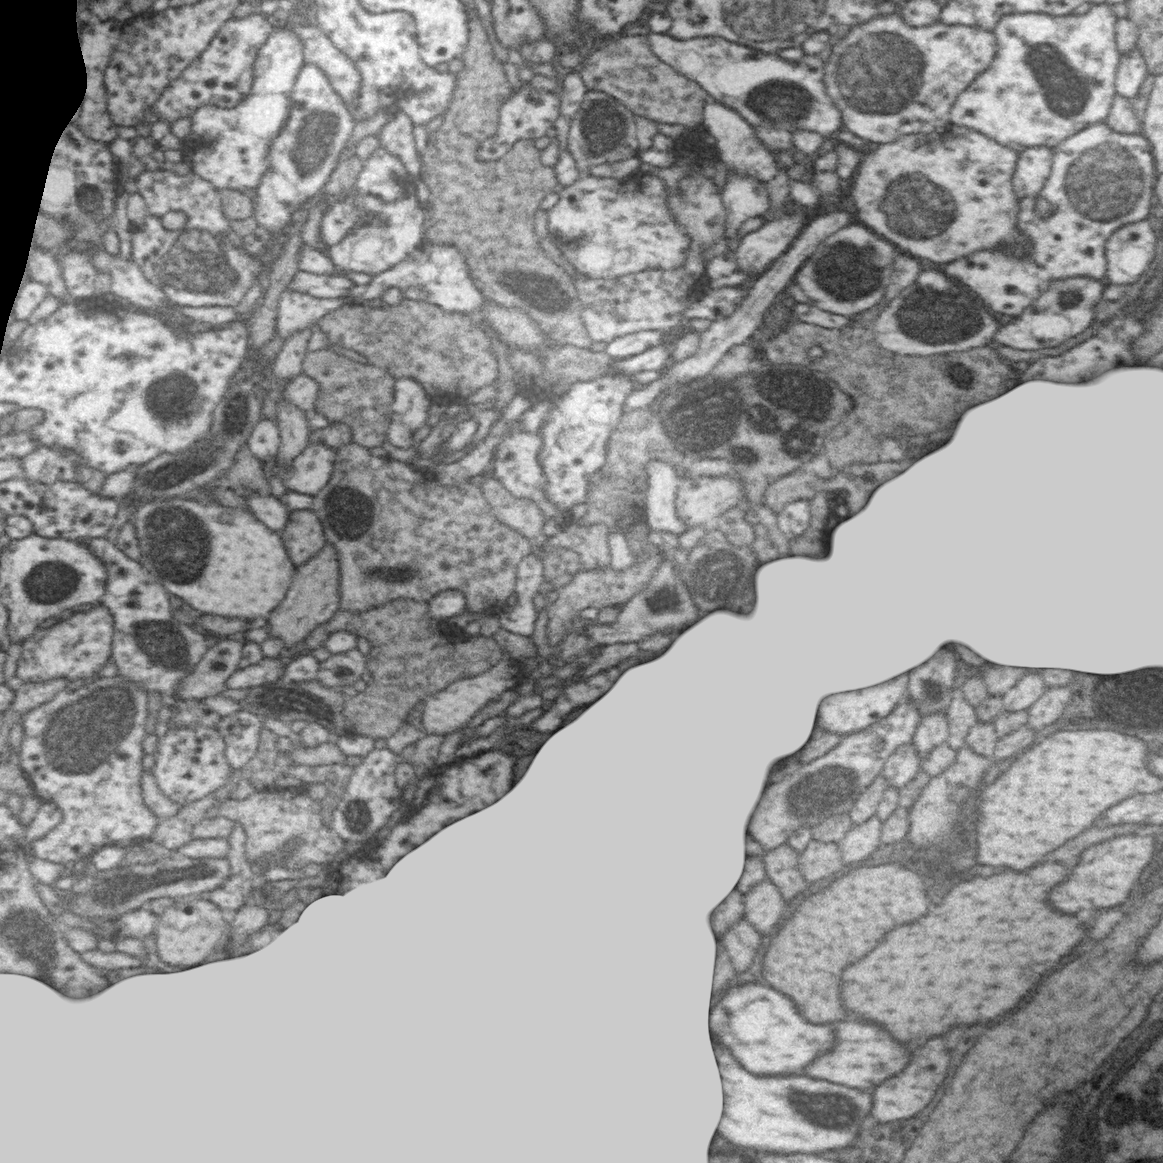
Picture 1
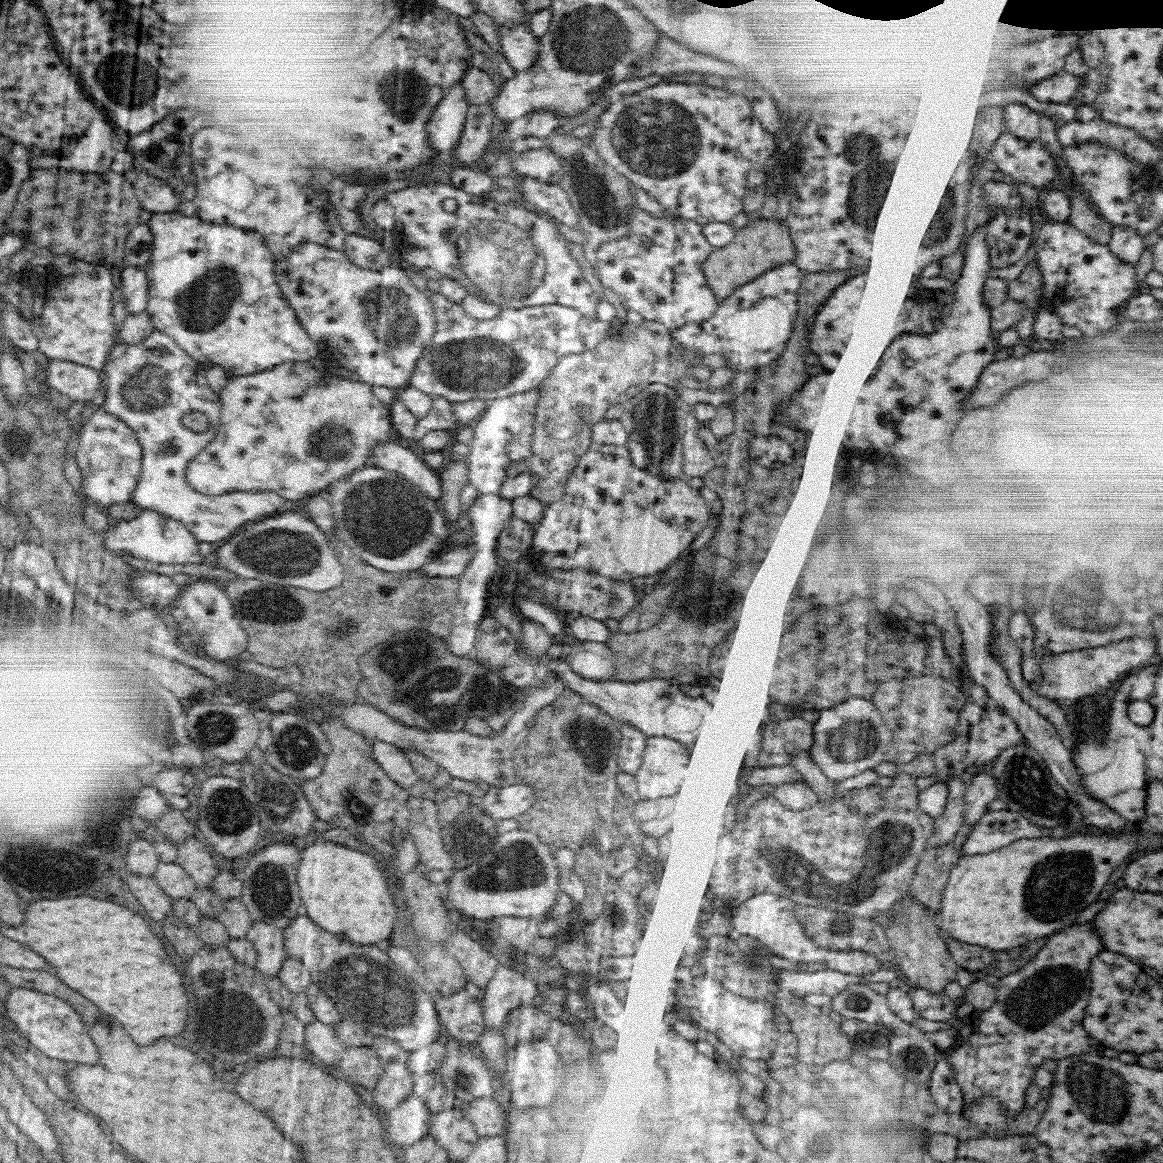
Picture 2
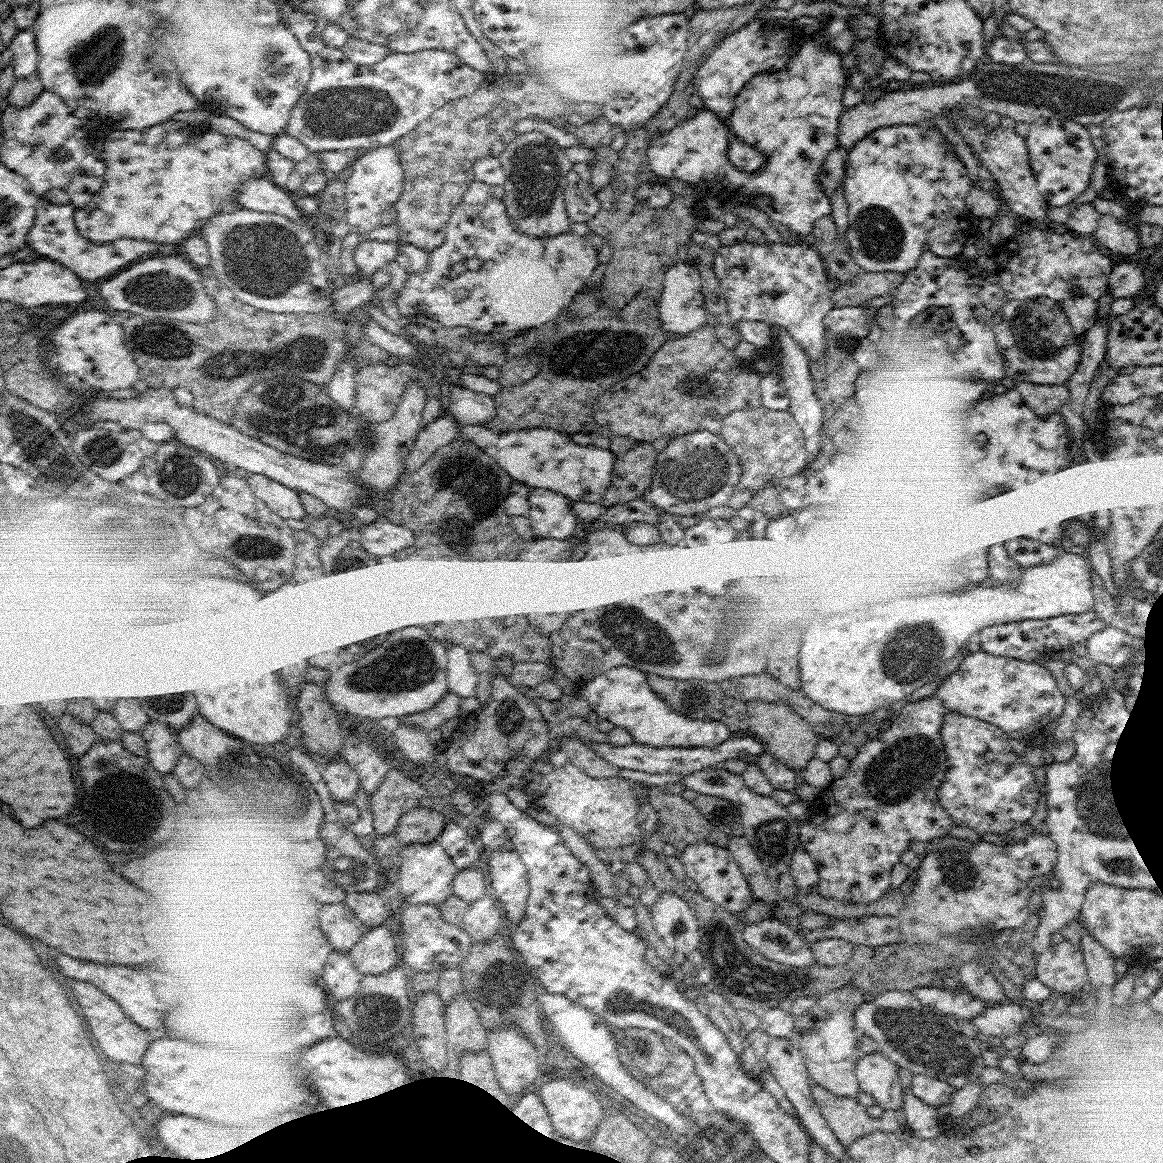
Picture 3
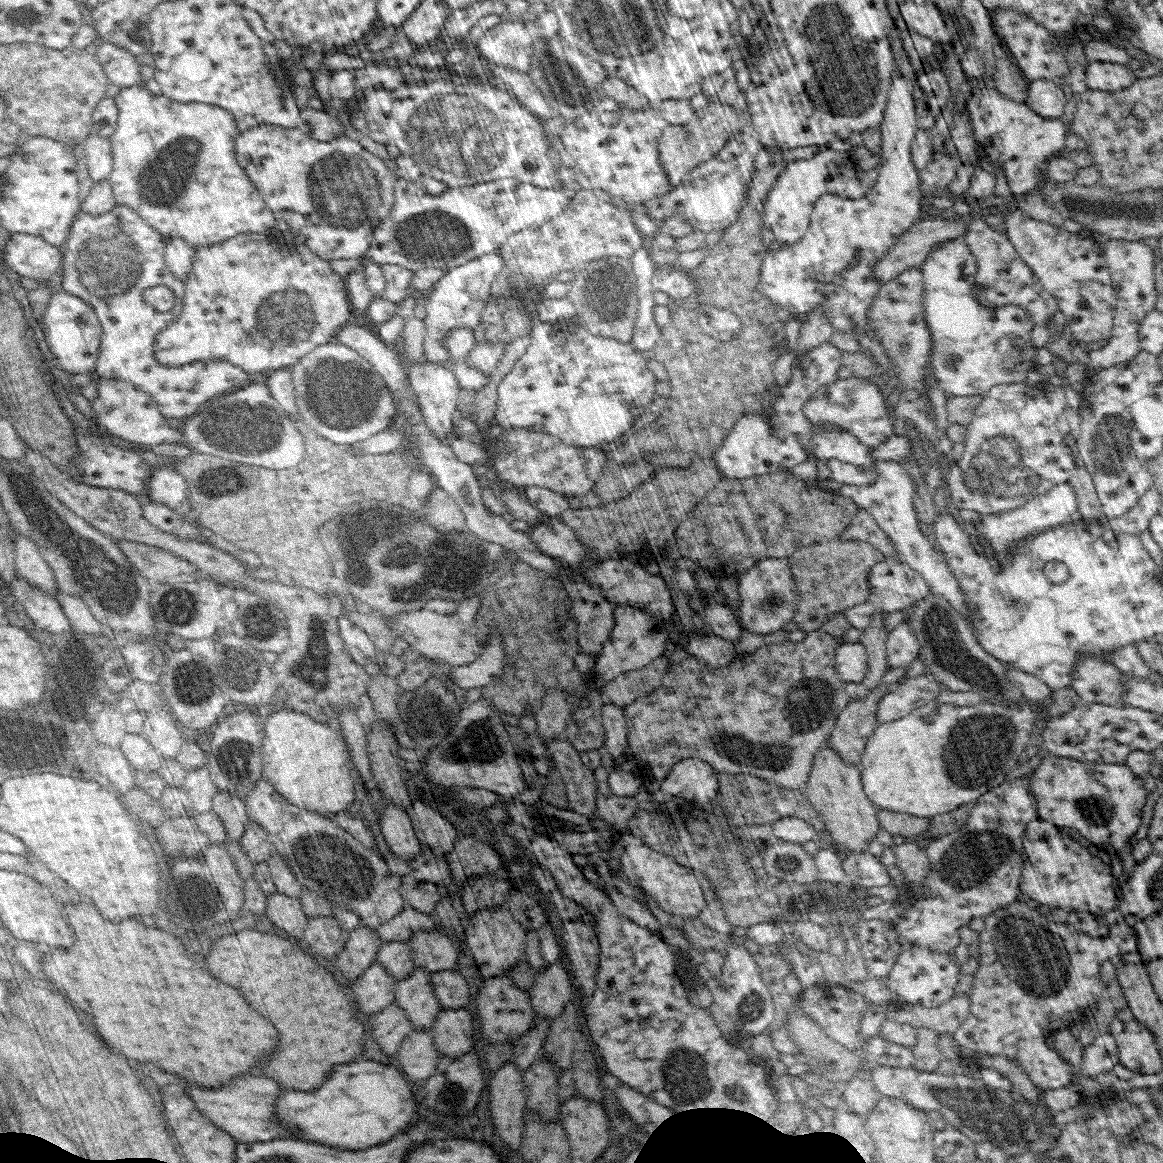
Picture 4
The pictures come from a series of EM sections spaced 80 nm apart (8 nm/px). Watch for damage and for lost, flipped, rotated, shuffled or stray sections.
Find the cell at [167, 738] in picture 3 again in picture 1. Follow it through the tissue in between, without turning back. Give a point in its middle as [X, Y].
[931, 731]

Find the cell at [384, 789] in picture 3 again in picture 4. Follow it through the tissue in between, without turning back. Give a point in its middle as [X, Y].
[471, 857]

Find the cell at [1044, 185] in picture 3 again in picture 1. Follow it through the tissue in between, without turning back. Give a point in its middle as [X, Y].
[98, 40]

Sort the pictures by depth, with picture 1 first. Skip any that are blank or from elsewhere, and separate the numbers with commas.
1, 4, 2, 3

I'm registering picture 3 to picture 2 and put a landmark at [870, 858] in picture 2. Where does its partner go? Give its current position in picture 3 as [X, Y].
[722, 626]

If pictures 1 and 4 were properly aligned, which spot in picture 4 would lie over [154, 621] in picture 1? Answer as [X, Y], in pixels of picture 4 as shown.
[986, 835]

